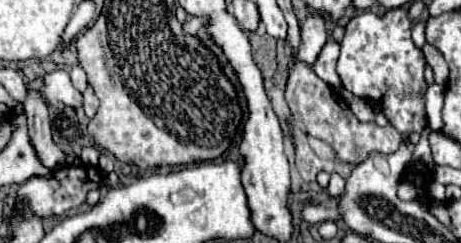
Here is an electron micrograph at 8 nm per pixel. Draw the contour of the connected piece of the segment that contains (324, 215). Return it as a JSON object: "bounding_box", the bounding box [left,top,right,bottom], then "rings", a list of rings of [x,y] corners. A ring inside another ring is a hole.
{"bounding_box":[301,206,339,224],"rings":[[[305,206],[301,210],[301,218],[309,224],[317,224],[317,222],[325,222],[325,220],[339,220],[339,210],[337,206]]]}

